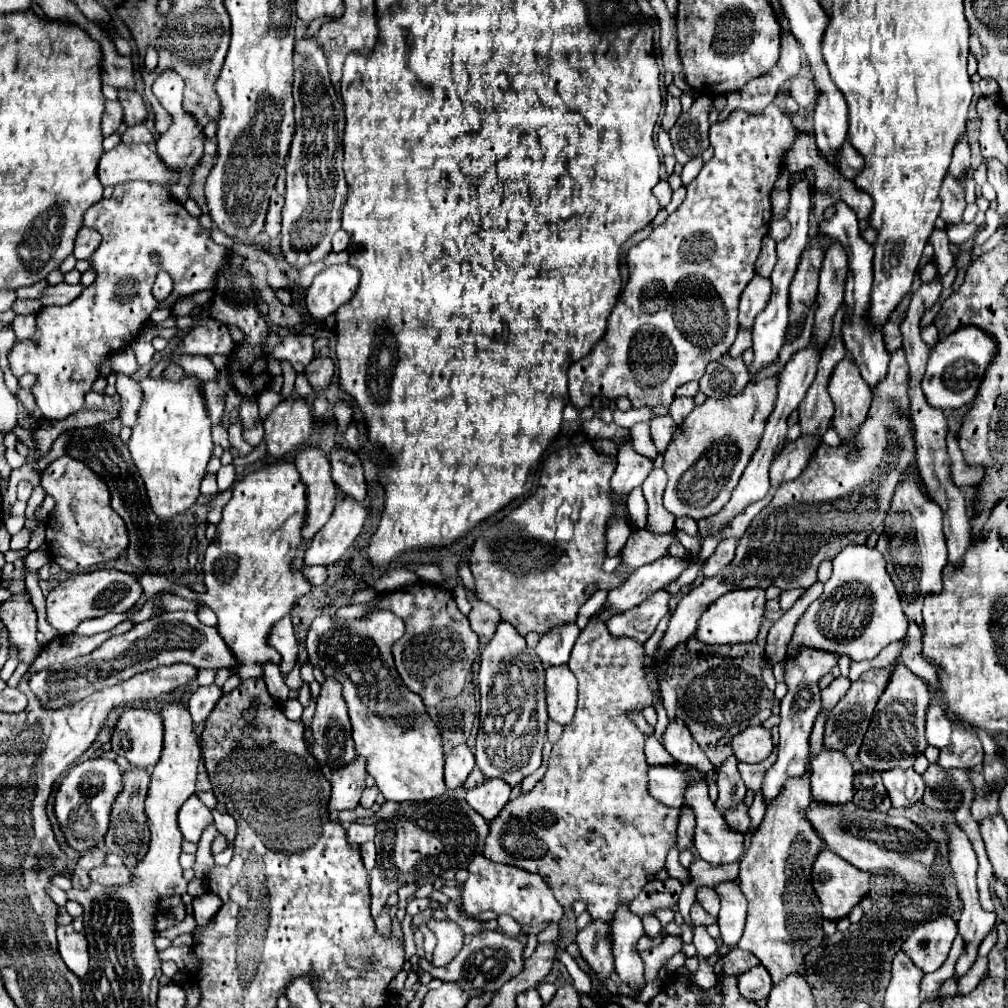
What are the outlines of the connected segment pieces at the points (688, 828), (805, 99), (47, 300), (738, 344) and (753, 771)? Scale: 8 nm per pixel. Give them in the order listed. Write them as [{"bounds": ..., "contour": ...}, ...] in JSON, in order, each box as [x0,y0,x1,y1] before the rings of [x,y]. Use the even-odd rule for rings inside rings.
[{"bounds":[678,808,696,850],"contour":[[[684,808],[682,822],[678,824],[678,848],[680,850],[688,850],[690,842],[692,842],[692,836],[694,836],[694,826],[696,826],[694,814],[688,808]]]},{"bounds":[788,78,818,108],"contour":[[[794,78],[790,82],[790,92],[788,92],[800,108],[814,108],[814,100],[818,98],[818,90],[814,88],[810,78]]]},{"bounds":[40,282,84,306],"contour":[[[62,282],[58,286],[46,286],[42,296],[40,296],[40,302],[42,302],[42,306],[52,306],[52,304],[54,306],[64,306],[64,304],[70,304],[74,298],[78,298],[82,290],[84,288],[80,284],[70,286],[66,282]]]},{"bounds":[728,332,752,356],"contour":[[[740,332],[738,336],[736,336],[736,340],[734,340],[734,344],[730,346],[730,350],[728,350],[728,354],[734,354],[734,356],[740,356],[746,348],[750,348],[752,346],[752,334],[750,332]]]},{"bounds":[738,746,778,793],"contour":[[[775,746],[771,755],[764,761],[756,764],[738,763],[738,770],[741,778],[748,789],[753,790],[755,793],[761,789],[760,783],[752,784],[753,782],[761,782],[765,772],[774,764],[778,756],[778,746]]]}]

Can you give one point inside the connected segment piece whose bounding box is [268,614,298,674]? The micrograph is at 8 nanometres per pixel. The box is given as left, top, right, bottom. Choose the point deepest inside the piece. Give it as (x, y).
(281, 638)

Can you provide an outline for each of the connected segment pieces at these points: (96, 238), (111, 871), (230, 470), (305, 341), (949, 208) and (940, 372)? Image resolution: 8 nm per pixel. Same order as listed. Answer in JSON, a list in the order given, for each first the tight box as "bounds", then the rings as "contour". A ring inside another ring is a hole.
[{"bounds":[74,226,102,260],"contour":[[[82,226],[80,232],[78,232],[78,238],[76,238],[74,256],[78,260],[88,260],[92,256],[92,252],[100,246],[100,240],[102,240],[102,236],[96,230]]]},{"bounds":[90,864,130,886],"contour":[[[102,864],[90,872],[90,880],[104,884],[104,886],[118,886],[118,884],[126,884],[130,880],[130,872],[126,866]]]},{"bounds":[216,466,236,492],"contour":[[[222,466],[216,476],[218,476],[218,488],[220,488],[220,492],[228,490],[234,484],[234,480],[236,480],[234,466]]]},{"bounds":[272,334,314,372],"contour":[[[288,334],[282,338],[282,342],[272,350],[272,356],[276,360],[288,360],[296,372],[302,372],[314,354],[314,336],[298,336],[298,334]]]},{"bounds":[940,176,966,224],"contour":[[[946,176],[944,184],[942,184],[940,200],[942,200],[940,218],[946,224],[960,224],[962,222],[962,212],[966,208],[966,204],[964,204],[964,186],[958,180],[954,180],[952,176]]]},{"bounds":[922,326,998,410],"contour":[[[964,326],[958,332],[952,332],[950,336],[942,338],[938,346],[932,348],[928,358],[926,374],[922,380],[924,396],[930,400],[930,404],[934,404],[934,408],[942,410],[958,410],[962,406],[972,404],[996,352],[998,342],[978,326]]]}]

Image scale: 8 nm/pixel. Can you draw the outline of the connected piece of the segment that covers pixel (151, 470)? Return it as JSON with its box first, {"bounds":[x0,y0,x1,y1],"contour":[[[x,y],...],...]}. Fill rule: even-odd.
{"bounds":[128,376,212,522],"contour":[[[184,376],[182,380],[144,378],[140,382],[144,396],[138,410],[138,420],[132,428],[128,448],[132,460],[146,484],[150,506],[158,518],[170,522],[186,512],[200,494],[200,482],[206,474],[206,464],[212,456],[210,418],[202,396],[202,380]]]}

